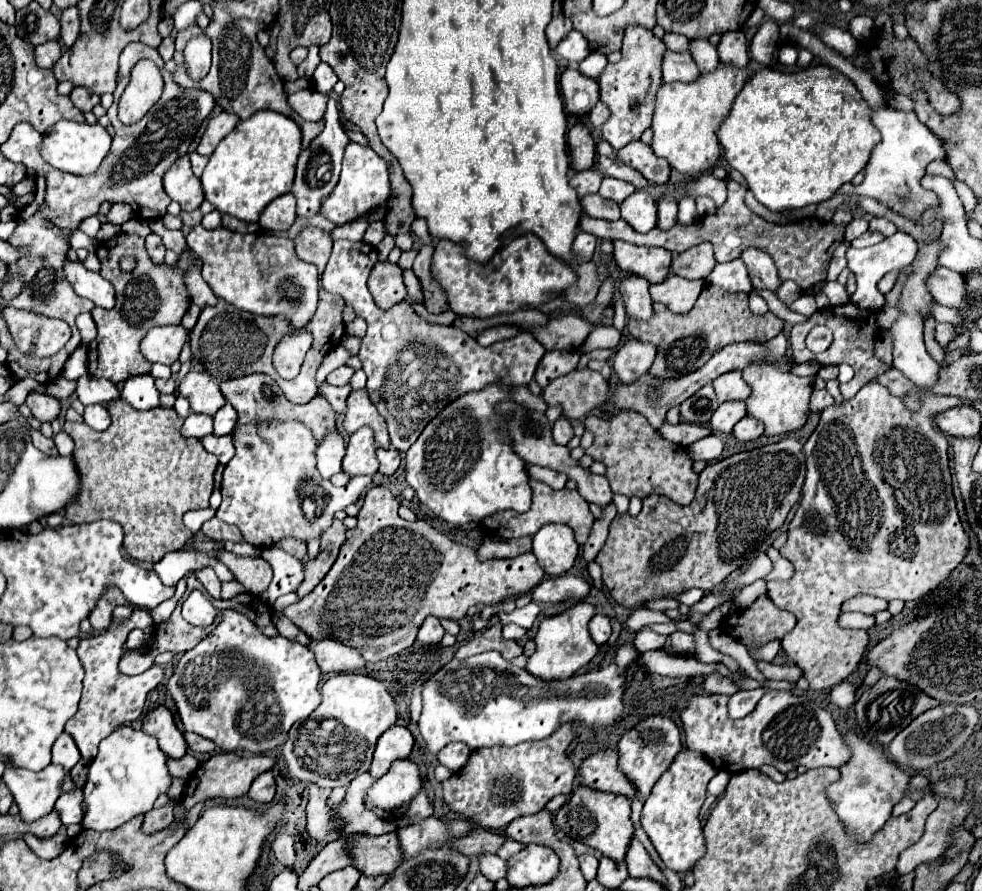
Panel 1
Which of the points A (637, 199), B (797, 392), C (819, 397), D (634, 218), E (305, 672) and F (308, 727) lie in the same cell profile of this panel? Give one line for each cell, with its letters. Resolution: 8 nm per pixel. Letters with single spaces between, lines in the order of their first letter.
A D
B
C
E
F

